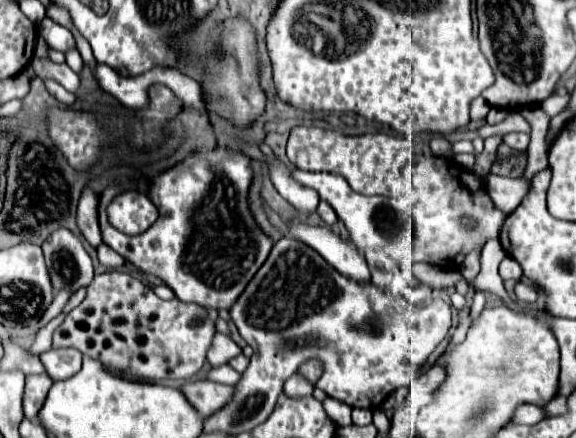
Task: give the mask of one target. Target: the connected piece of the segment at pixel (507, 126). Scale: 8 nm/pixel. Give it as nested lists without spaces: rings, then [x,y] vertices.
[[[510,112],[504,122],[496,124],[496,126],[488,124],[488,126],[480,128],[478,132],[480,132],[482,138],[488,138],[492,134],[508,134],[508,132],[526,132],[526,134],[530,134],[530,124],[518,112]]]

